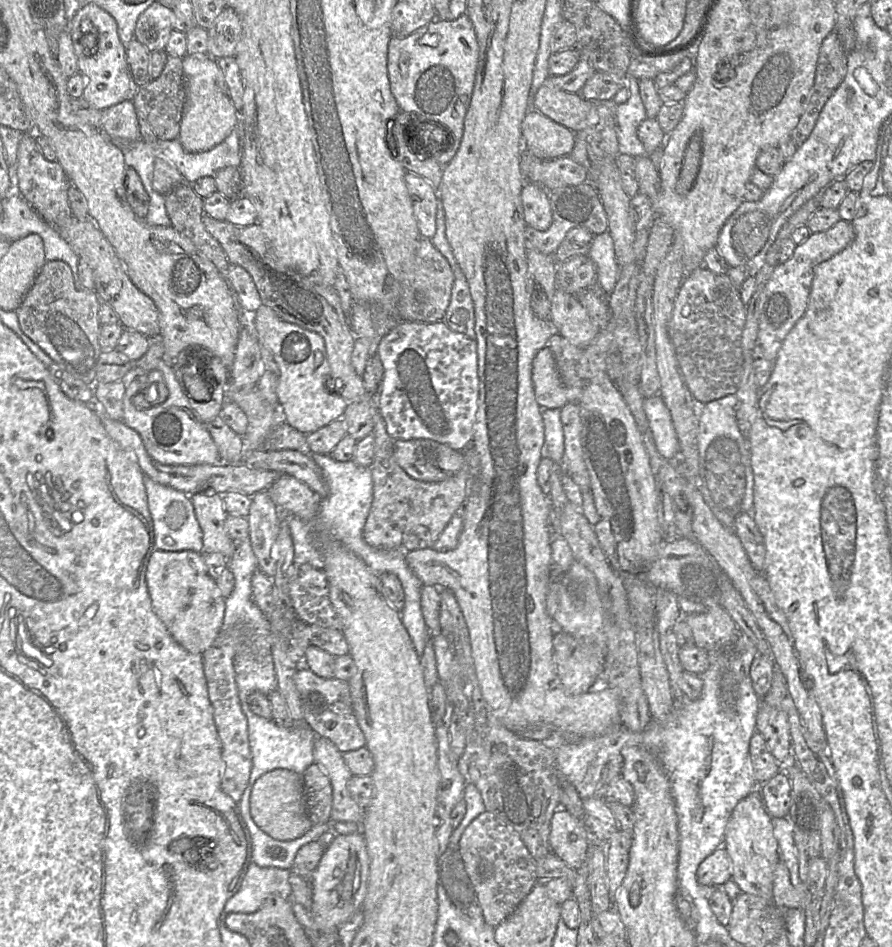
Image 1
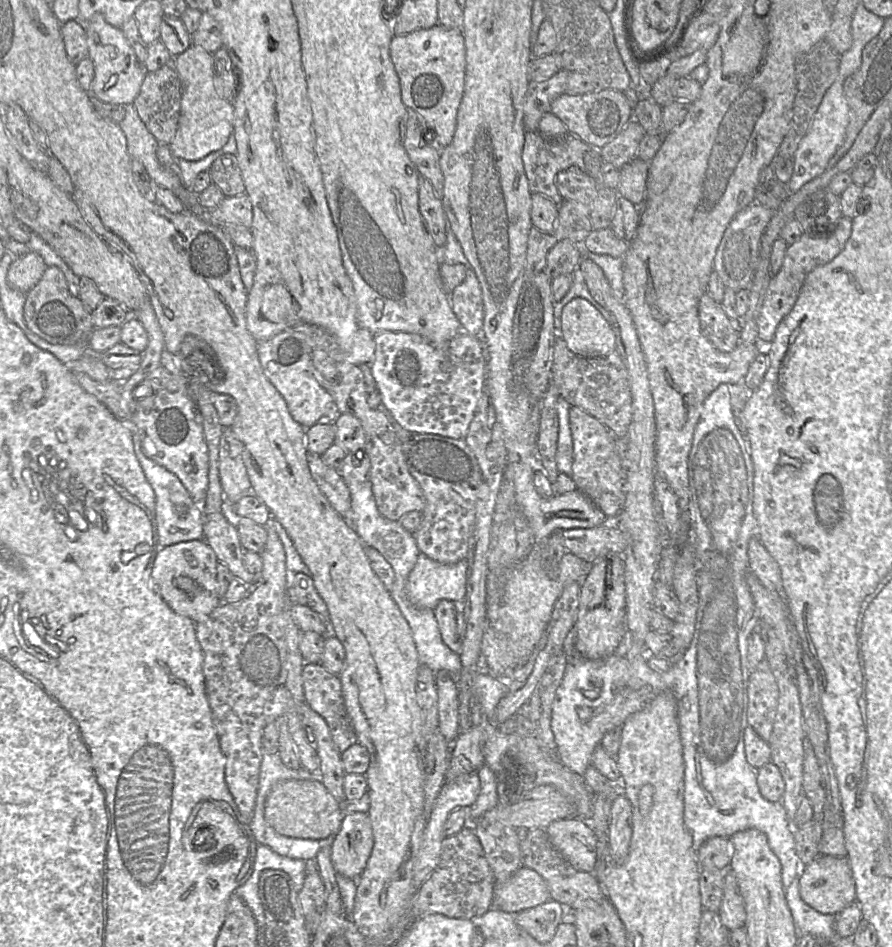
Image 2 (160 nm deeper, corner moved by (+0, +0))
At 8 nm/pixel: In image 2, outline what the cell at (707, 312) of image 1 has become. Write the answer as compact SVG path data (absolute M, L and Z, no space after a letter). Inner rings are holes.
M705 293L698 304L703 335L721 352L733 351L740 342L740 328L724 312L721 303Z

